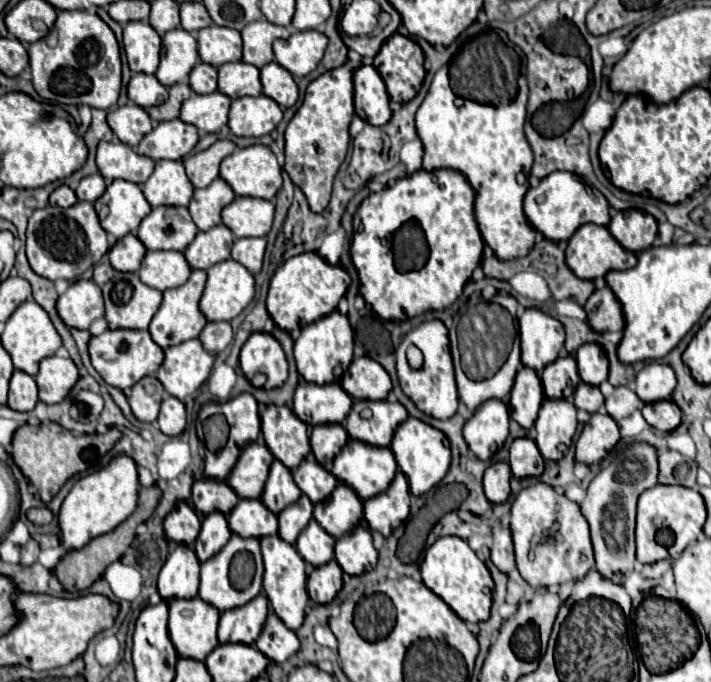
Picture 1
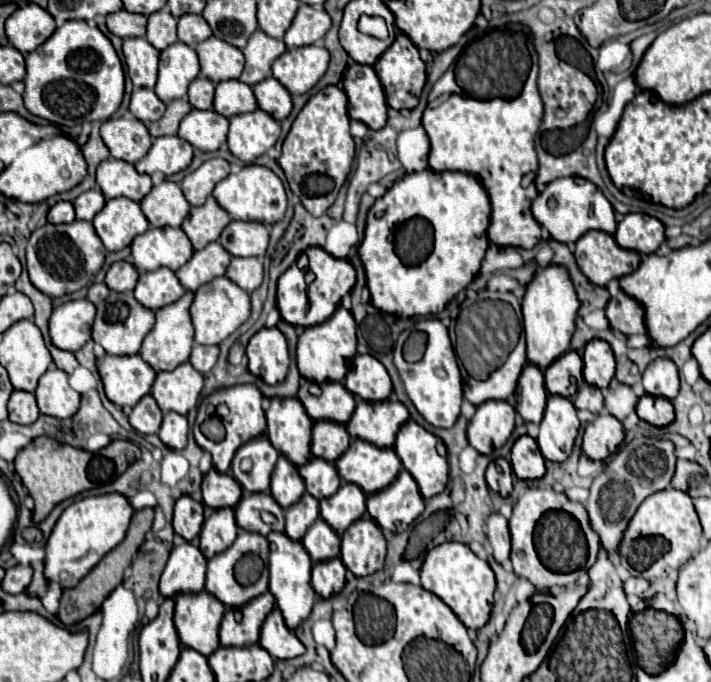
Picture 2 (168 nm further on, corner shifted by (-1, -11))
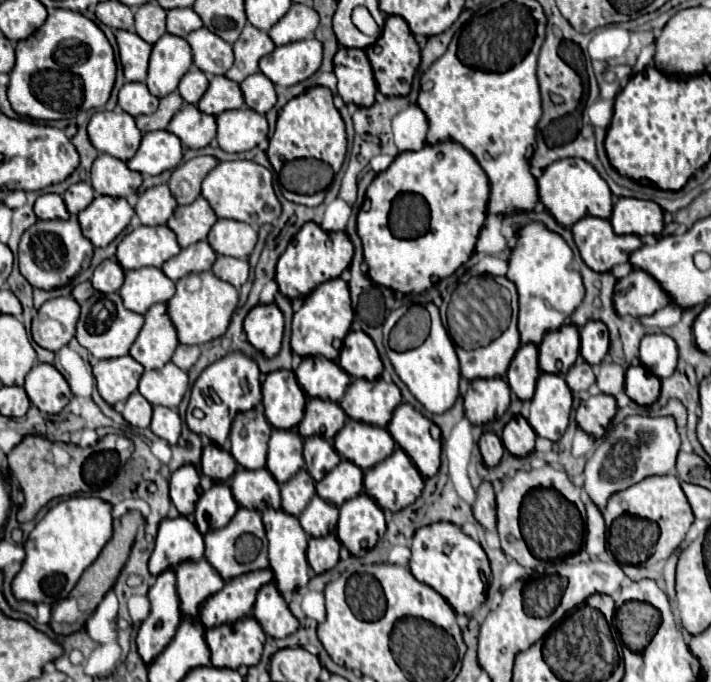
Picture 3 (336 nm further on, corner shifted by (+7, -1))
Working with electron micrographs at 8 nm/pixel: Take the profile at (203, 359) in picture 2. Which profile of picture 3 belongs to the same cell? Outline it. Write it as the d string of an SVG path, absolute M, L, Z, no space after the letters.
M180 344L172 356L172 362L176 366L180 366L182 370L188 370L192 364L196 364L200 358L200 346L188 346L188 344Z

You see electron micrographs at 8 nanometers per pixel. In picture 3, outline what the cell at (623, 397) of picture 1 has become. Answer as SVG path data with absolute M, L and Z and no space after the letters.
M602 362L596 368L596 384L600 392L608 396L616 396L624 392L624 374L626 374L626 368L622 364Z

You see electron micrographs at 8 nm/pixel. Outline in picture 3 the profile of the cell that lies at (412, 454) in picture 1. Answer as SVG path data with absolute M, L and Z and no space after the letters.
M400 404L388 424L394 442L410 456L424 478L430 478L440 468L440 440L430 436L432 422L416 412L410 404Z

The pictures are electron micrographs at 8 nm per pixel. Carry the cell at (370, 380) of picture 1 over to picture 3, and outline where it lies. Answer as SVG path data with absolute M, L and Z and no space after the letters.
M350 332L344 338L338 364L352 378L376 380L382 374L382 360L372 338L364 332Z

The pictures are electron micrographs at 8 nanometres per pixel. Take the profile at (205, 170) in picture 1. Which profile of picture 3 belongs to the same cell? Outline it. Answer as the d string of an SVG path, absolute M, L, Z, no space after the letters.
M196 156L178 168L174 168L170 176L170 192L178 200L178 204L190 204L200 196L200 184L204 176L218 164L214 156Z

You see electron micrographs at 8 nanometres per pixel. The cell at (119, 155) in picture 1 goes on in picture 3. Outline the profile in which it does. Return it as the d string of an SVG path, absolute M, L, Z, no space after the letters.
M100 154L90 170L92 186L98 194L106 196L130 196L136 194L138 188L142 186L142 174L134 172L126 166L126 162L110 156L110 154Z

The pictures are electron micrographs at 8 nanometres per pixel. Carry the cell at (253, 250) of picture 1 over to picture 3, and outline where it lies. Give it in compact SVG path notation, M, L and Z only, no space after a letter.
M218 256L212 266L212 272L220 280L226 280L232 286L240 288L248 280L250 264L248 264L248 260L240 260L240 258L232 258L232 256Z

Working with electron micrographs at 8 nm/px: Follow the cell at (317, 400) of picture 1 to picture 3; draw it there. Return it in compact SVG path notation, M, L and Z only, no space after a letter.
M304 358L296 370L296 380L310 398L340 402L348 388L350 376L340 370L336 362L324 358Z

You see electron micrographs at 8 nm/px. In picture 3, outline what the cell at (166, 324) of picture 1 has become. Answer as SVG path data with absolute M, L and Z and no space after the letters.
M160 302L160 304L150 306L144 318L146 322L136 342L130 348L130 356L136 362L140 362L146 370L156 370L172 358L180 342L178 342L176 328L168 316L166 304Z

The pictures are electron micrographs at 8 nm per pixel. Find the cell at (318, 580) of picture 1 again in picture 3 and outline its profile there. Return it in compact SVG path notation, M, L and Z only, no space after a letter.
M334 534L324 538L310 538L308 542L308 562L314 574L322 574L338 564L340 542Z

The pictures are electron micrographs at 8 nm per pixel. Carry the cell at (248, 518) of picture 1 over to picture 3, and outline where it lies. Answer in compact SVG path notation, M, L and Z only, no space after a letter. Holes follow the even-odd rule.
M266 468L260 470L236 470L230 480L230 490L234 500L246 510L262 510L268 504L278 510L280 508L280 486L268 474ZM264 500L268 500L264 504Z

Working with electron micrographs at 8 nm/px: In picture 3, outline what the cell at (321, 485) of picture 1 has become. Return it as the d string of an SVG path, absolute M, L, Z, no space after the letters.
M312 436L304 440L304 462L306 462L306 472L316 482L320 482L332 468L340 464L340 458L328 440Z

